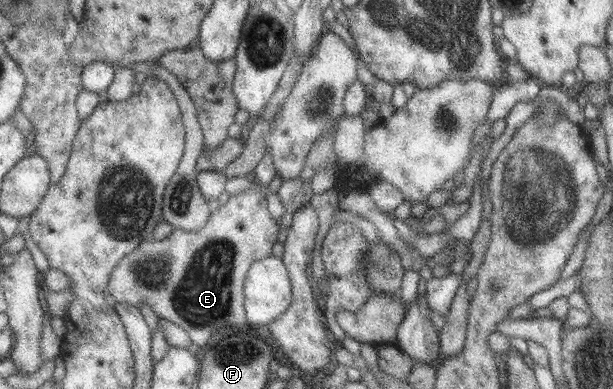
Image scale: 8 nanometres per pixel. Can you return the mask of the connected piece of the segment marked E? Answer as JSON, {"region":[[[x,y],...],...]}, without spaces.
{"region":[[[257,182],[256,184],[256,187],[231,196],[224,206],[214,209],[213,216],[204,229],[190,232],[178,228],[166,240],[153,239],[141,244],[113,272],[108,292],[120,304],[136,308],[150,306],[158,317],[181,326],[191,337],[195,349],[209,347],[210,336],[220,328],[226,328],[230,324],[238,327],[240,324],[248,324],[246,281],[249,280],[250,269],[253,269],[257,261],[273,256],[272,250],[280,240],[280,224],[269,209],[268,193]]]}

